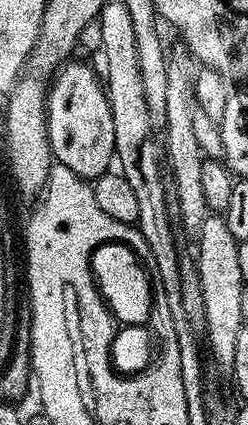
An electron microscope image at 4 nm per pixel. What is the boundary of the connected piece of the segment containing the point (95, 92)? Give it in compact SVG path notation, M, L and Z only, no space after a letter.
M71 59L54 74L47 90L47 134L51 156L78 177L94 179L112 168L115 156L113 115L104 82L87 65Z

